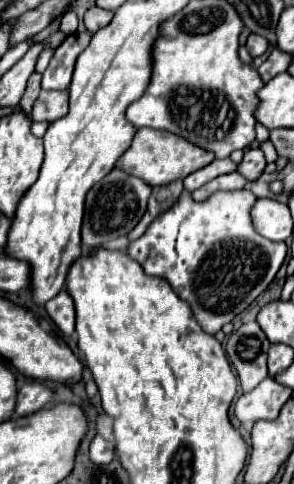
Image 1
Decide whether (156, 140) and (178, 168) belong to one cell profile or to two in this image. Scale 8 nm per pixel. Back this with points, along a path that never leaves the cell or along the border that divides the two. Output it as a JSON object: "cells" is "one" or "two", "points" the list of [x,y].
{"cells":"one","points":[[165,157]]}

